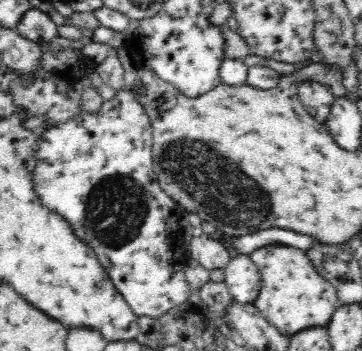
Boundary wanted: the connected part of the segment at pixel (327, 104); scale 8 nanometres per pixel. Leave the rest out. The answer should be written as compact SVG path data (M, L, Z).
M311 82L303 83L297 88L298 99L304 106L306 113L317 122L323 123L327 121L331 106L336 99L333 91L322 83Z

